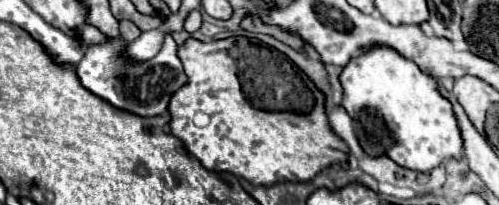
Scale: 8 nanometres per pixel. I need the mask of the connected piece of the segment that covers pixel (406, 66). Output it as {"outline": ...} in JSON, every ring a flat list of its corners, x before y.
{"outline":[[375,47,375,51,367,51,359,59,351,59,341,73,341,85,345,97,341,105,355,119,355,133,363,147,369,149,369,155,389,155,397,165,413,171,431,171,447,159,463,159,463,137,453,113,453,105,441,95,439,83,423,75,411,59,403,59,397,51,389,47]]}

